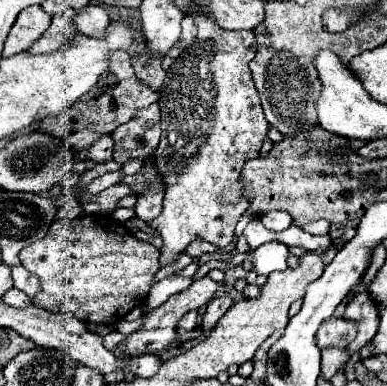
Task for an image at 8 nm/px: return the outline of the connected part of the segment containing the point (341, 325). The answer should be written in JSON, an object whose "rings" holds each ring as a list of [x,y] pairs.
{"rings":[[[330,316],[326,322],[322,322],[322,326],[318,328],[318,334],[316,334],[316,344],[320,348],[324,346],[340,346],[340,348],[346,348],[354,336],[356,336],[356,330],[358,330],[358,324],[352,322],[352,320],[346,320],[346,318],[336,318],[336,316]]]}

